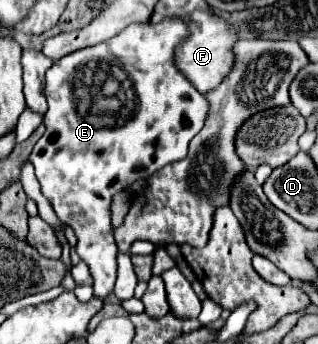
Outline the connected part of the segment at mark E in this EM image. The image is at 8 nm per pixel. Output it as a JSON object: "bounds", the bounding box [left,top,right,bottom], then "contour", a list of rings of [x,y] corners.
{"bounds":[28,17,210,299],"contour":[[[168,17],[160,23],[132,23],[104,43],[62,57],[46,73],[46,133],[28,159],[36,169],[42,195],[50,201],[58,219],[74,229],[78,237],[76,253],[90,269],[94,297],[98,299],[106,299],[116,281],[118,247],[110,221],[112,197],[134,181],[148,179],[164,165],[186,157],[190,139],[204,127],[210,105],[174,65],[174,51],[188,35],[188,23],[182,17]]]}

